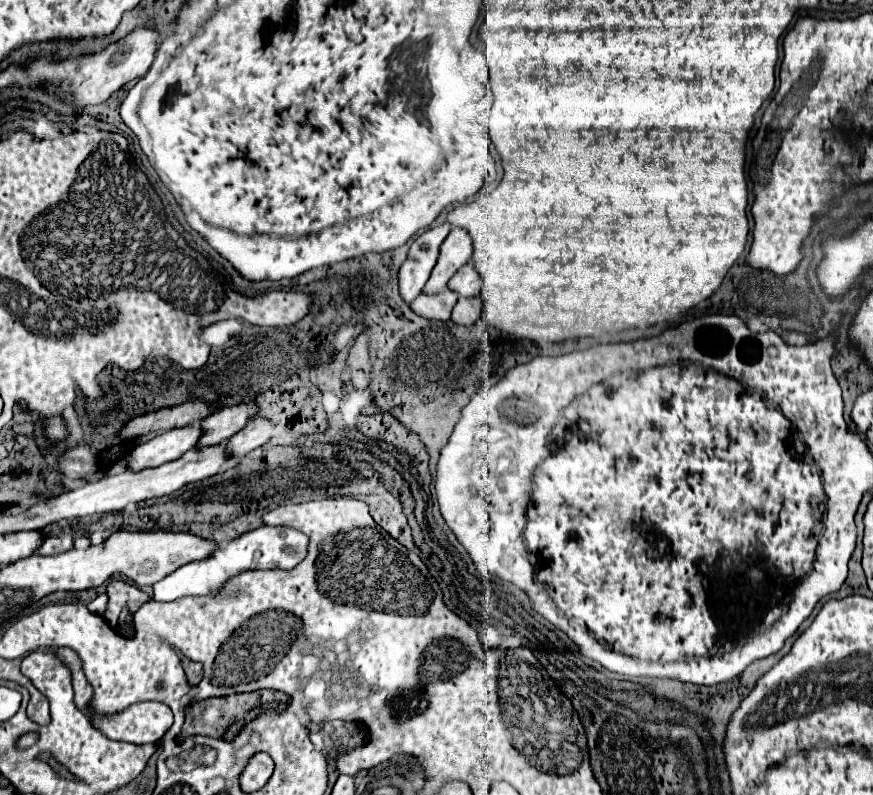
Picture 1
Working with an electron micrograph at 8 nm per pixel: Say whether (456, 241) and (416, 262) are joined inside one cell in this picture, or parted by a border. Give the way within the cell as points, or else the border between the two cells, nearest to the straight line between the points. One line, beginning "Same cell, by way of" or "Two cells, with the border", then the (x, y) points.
Two cells, with the border (423, 291), (437, 263), (441, 244), (452, 232), (452, 227)

